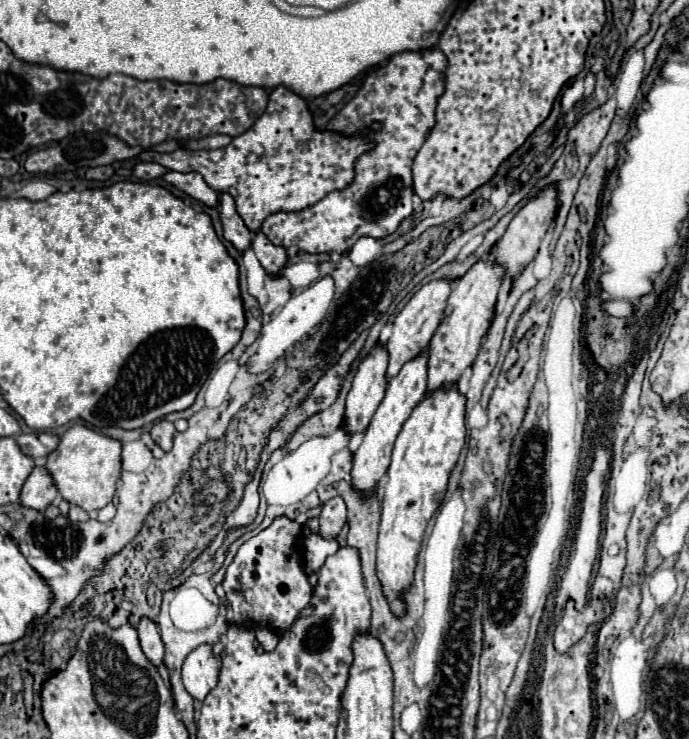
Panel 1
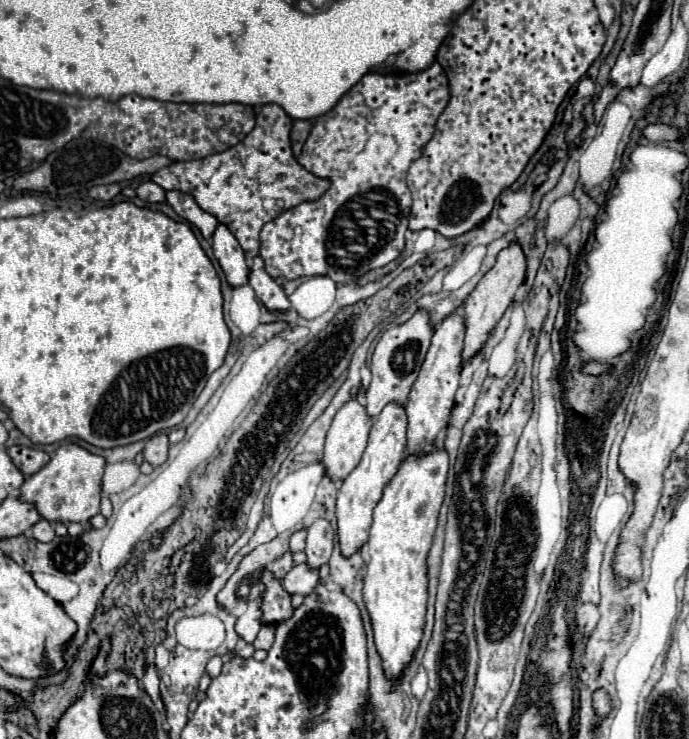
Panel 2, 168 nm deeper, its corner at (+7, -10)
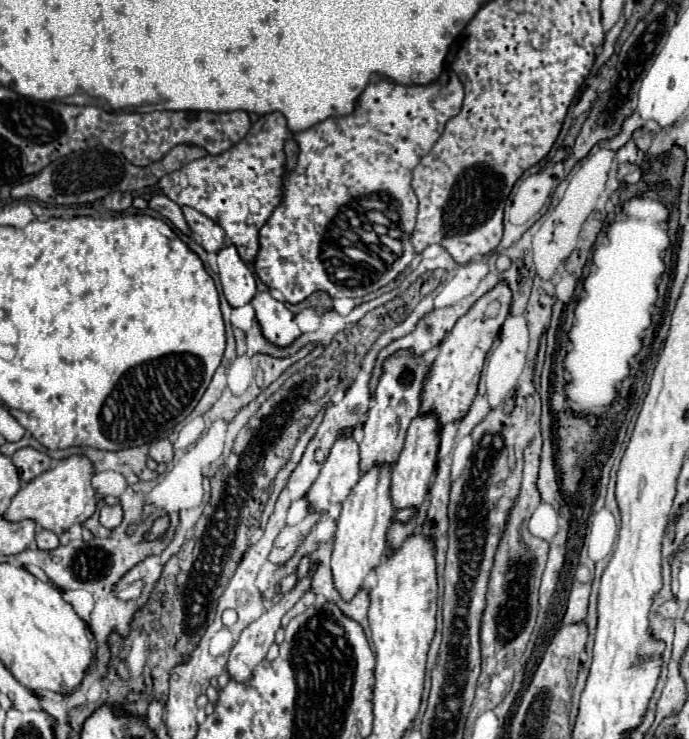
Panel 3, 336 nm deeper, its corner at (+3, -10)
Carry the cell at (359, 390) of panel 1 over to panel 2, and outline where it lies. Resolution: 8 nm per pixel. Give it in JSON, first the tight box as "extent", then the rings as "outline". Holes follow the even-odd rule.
{"extent":[325,398,371,480],"outline":[[[357,398],[345,402],[335,414],[325,442],[325,472],[333,480],[343,480],[361,460],[371,430],[371,416]]]}

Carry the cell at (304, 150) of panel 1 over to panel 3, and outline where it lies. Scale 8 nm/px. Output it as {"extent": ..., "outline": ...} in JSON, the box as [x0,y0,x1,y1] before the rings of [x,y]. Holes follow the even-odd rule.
{"extent":[159,112,291,264],"outline":[[[281,112],[261,116],[233,148],[217,156],[207,154],[205,158],[189,162],[185,168],[163,176],[159,186],[175,204],[195,208],[217,222],[225,230],[229,242],[237,248],[241,260],[251,264],[259,250],[259,228],[281,202],[281,180],[285,174],[283,144],[287,138],[291,138],[291,132],[287,130],[287,122]],[[249,200],[259,202],[257,212],[249,210]]]}

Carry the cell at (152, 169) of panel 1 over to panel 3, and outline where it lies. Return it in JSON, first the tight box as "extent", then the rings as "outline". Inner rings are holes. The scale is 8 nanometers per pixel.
{"extent":[149,196,191,236],"outline":[[[153,196],[151,198],[151,202],[149,202],[149,206],[153,208],[153,210],[157,210],[163,218],[167,218],[181,234],[185,234],[185,236],[191,236],[191,232],[189,232],[189,226],[185,224],[185,218],[183,218],[183,212],[181,212],[181,208],[173,202],[173,200],[169,200],[167,196]]]}

